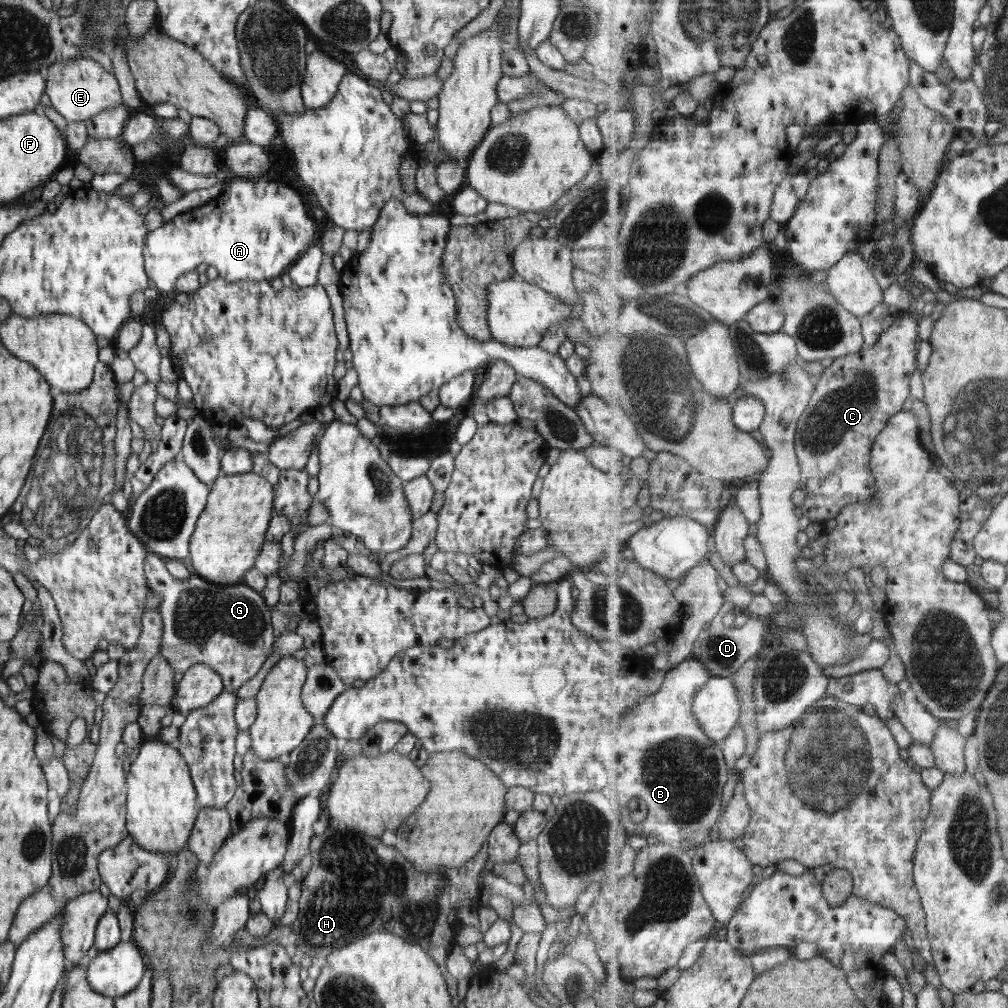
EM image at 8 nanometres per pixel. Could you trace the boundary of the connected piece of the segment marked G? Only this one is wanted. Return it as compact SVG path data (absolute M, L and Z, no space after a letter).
M153 552L146 555L145 570L149 592L162 599L156 609L163 625L159 653L178 676L196 664L205 663L222 677L226 691L236 692L262 668L276 637L271 611L260 592L242 583L210 583L193 574L176 579L160 556Z

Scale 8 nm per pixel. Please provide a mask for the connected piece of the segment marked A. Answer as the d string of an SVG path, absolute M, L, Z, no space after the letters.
M241 178L232 179L234 185L238 188L230 188L234 190L234 200L228 204L228 212L222 212L224 208L210 208L210 204L205 204L174 216L148 233L143 251L145 273L161 294L174 290L176 279L183 274L206 266L216 268L219 276L228 282L270 281L284 274L310 247L316 236L317 221L308 216L306 204L296 190L276 182L256 182L252 188L252 182Z

